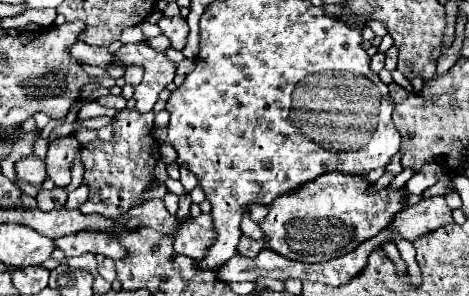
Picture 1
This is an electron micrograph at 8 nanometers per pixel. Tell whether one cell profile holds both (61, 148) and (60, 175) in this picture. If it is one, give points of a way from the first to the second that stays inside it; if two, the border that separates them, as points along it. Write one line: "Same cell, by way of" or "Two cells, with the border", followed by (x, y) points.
Same cell, by way of (60, 162)

